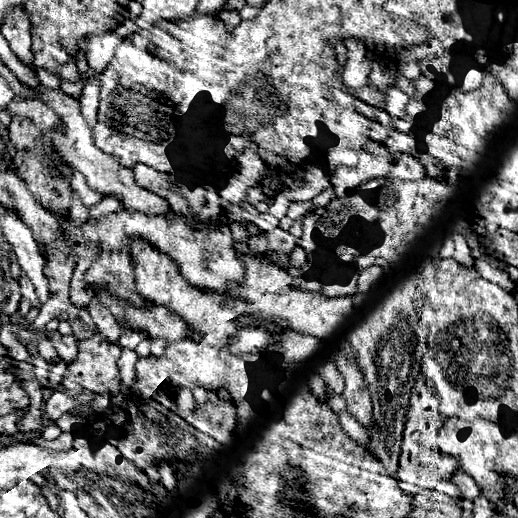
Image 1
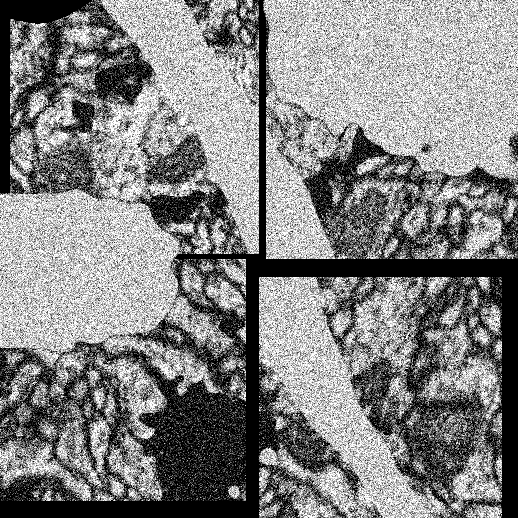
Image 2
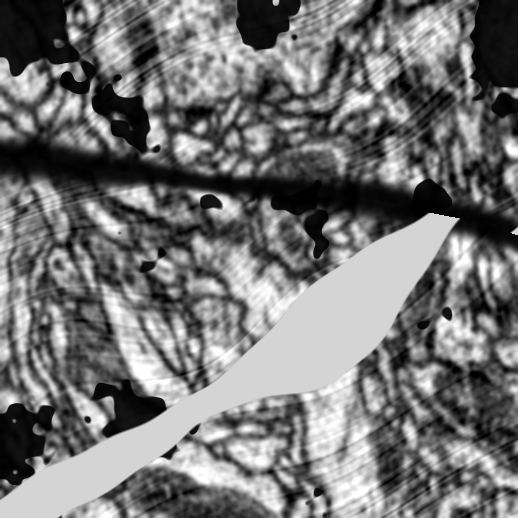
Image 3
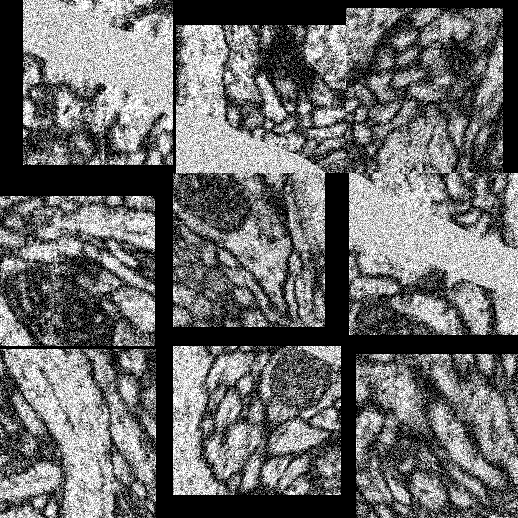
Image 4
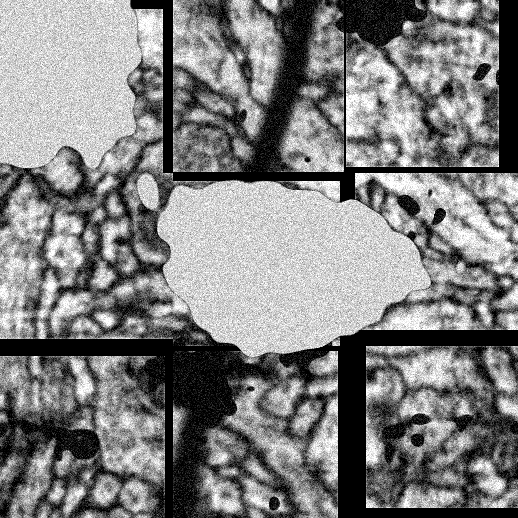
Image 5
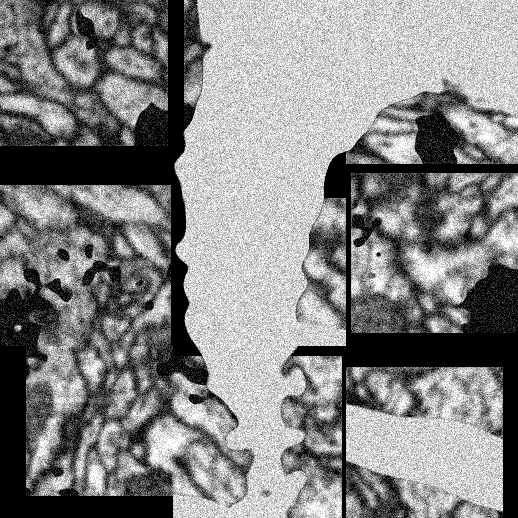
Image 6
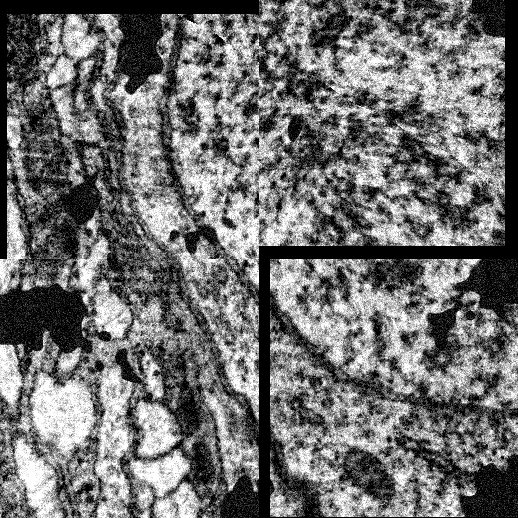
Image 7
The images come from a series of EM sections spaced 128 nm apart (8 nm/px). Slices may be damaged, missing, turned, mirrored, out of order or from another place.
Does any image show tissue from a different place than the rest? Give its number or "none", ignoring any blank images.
7

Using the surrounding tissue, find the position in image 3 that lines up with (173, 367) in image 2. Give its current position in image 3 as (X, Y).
(241, 285)

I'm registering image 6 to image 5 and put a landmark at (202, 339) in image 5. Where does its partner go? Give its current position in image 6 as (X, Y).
(168, 479)

